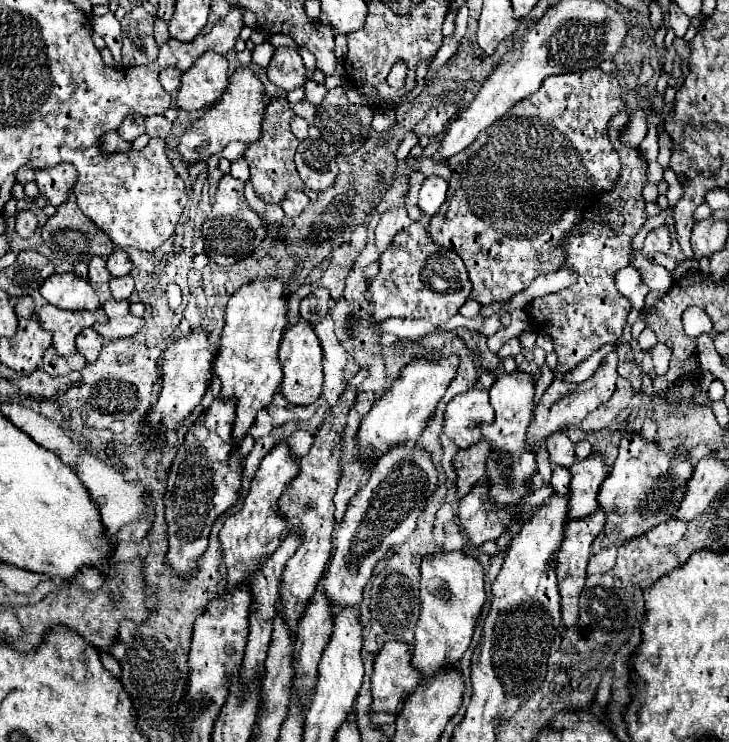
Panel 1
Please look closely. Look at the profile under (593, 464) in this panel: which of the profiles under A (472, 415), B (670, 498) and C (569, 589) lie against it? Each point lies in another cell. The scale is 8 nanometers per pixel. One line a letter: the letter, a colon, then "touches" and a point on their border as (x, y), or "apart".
A: apart
B: touches (599, 488)
C: touches (584, 517)

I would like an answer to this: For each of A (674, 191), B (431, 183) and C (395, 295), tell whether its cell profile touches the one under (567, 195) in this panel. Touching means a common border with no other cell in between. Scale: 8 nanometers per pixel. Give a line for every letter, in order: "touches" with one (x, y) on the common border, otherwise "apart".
A: apart
B: touches (443, 202)
C: touches (455, 253)

